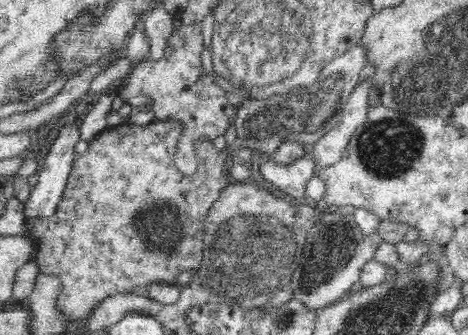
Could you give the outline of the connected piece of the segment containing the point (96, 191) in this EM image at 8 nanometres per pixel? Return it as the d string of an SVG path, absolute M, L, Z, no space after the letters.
M173 120L157 121L147 125L134 125L134 124L121 124L115 127L102 130L96 137L89 143L87 150L78 154L75 157L73 168L71 169L68 181L60 200L59 206L53 216L49 218L40 218L33 220L31 224L26 224L27 235L37 237L39 249L32 258L39 263L40 273L47 273L57 275L63 283L63 290L59 295L57 303L61 311L73 318L81 319L90 310L94 304L101 302L105 297L113 296L117 293L133 292L138 286L149 285L153 282L163 284L177 284L178 275L182 271L197 270L200 262L204 257L204 222L206 219L207 208L201 206L201 198L193 198L193 186L189 188L189 176L182 174L174 163L174 155L177 149L180 134L183 132L180 122Z

